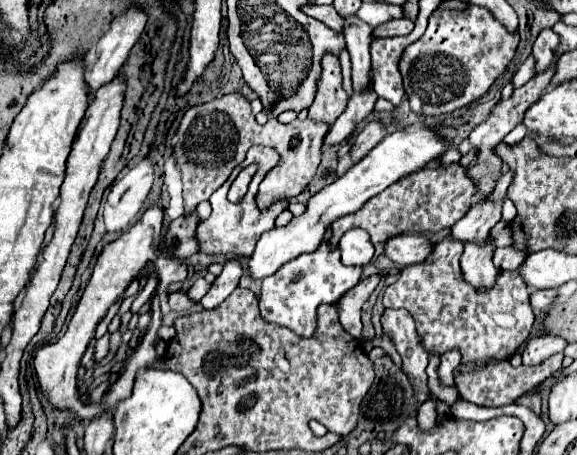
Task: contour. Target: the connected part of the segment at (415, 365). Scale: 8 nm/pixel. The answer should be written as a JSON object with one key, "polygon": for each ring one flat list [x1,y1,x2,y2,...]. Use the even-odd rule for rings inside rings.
{"polygon":[[386,308,382,314,382,328,384,334,394,342,398,354,402,356,404,372,408,374,416,390,416,400,424,402,428,398,428,376,426,376,428,352,422,348,418,340,412,316,406,310]]}

